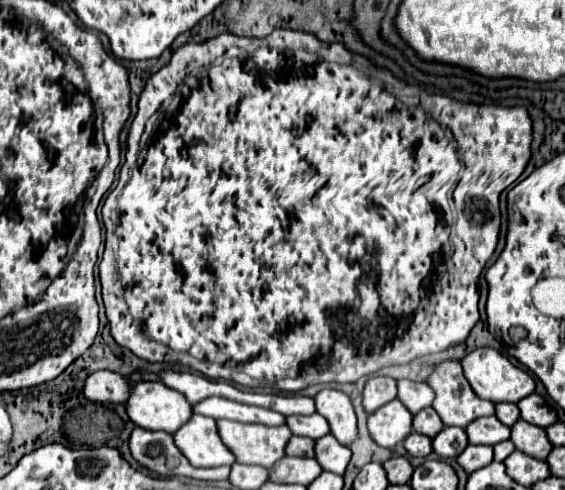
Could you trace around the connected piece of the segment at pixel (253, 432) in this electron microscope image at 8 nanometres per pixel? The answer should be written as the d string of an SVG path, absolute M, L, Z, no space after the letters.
M218 420L218 434L224 444L234 452L242 464L258 464L272 468L280 458L286 456L286 444L292 436L290 428L264 426L264 424L242 424L232 420Z

